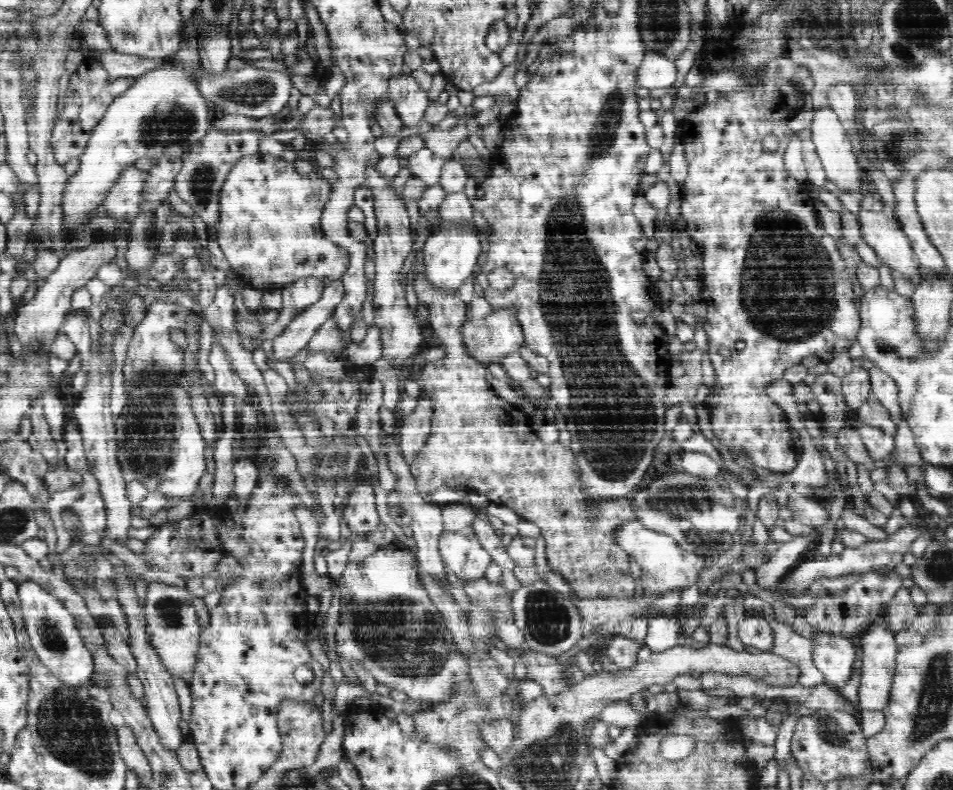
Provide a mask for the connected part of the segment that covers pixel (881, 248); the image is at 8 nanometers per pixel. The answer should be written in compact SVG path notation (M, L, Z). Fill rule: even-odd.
M860 208L859 225L864 242L874 249L876 255L882 257L880 260L885 262L891 272L898 272L912 284L918 285L921 282L923 276L918 269L918 261L912 256L909 239L894 216Z

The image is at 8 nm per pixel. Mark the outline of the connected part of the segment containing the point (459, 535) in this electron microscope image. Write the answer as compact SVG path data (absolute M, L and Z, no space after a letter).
M472 525L454 532L444 531L438 542L445 566L466 581L482 578L484 570L492 564L488 552L478 544Z

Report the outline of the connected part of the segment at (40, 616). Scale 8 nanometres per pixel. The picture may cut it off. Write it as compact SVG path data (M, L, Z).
M32 579L17 583L17 591L25 629L36 657L59 681L76 687L89 685L93 679L93 657L86 649L74 615L56 595L50 594Z

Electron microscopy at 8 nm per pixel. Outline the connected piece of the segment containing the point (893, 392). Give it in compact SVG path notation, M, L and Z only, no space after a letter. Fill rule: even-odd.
M870 368L871 394L886 408L892 420L897 424L904 424L903 412L898 402L898 385L895 380L880 368Z

